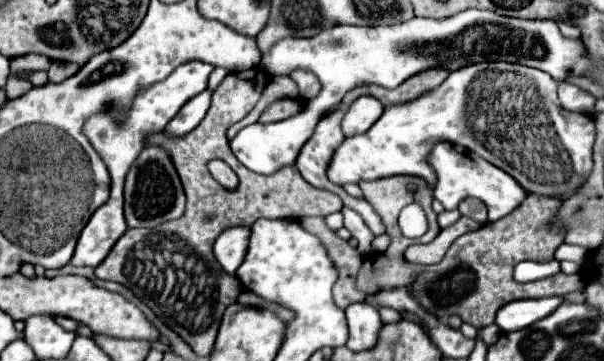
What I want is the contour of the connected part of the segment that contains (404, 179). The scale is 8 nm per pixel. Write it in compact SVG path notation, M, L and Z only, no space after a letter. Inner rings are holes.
M406 175L362 181L359 186L364 192L364 198L372 204L376 214L381 217L386 233L391 238L386 252L368 254L364 258L360 272L356 274L356 288L364 294L376 294L380 290L394 290L394 288L406 286L410 294L418 300L418 304L430 314L434 314L436 318L448 318L456 314L462 318L462 322L468 322L474 328L484 328L494 322L498 308L502 308L504 304L512 300L560 296L560 294L568 294L568 292L584 288L584 280L580 276L566 276L562 272L556 274L554 280L540 280L540 282L528 282L528 284L520 284L512 276L514 266L522 260L548 262L554 258L554 250L562 244L562 230L558 226L552 226L550 218L556 214L562 202L528 194L526 200L506 218L498 222L488 222L480 230L462 234L458 240L454 240L454 244L450 246L450 250L446 252L440 264L422 266L422 264L408 262L404 258L404 250L410 244L432 242L441 230L438 227L437 214L431 207L433 189L428 188L422 178ZM409 184L416 185L418 189L411 192L408 190ZM412 202L422 205L428 221L428 232L420 238L402 236L397 224L398 215L396 214Z

